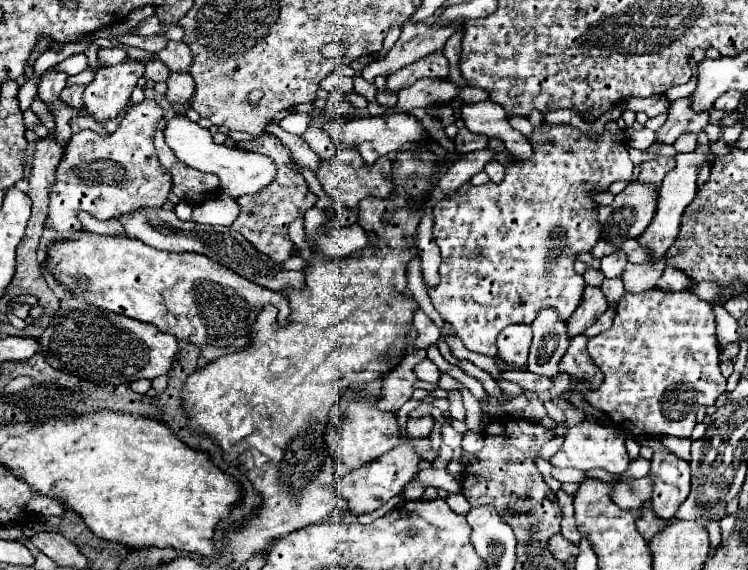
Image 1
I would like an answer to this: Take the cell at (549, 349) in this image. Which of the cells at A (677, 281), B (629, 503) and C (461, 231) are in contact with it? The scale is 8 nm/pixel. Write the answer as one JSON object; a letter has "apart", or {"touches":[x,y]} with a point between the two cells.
{"A":"apart","B":"apart","C":{"touches":[551,309]}}

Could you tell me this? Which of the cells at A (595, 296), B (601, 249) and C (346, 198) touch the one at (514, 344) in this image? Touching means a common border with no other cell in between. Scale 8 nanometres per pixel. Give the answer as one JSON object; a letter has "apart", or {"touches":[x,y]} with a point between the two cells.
{"A":"apart","B":"apart","C":"apart"}

